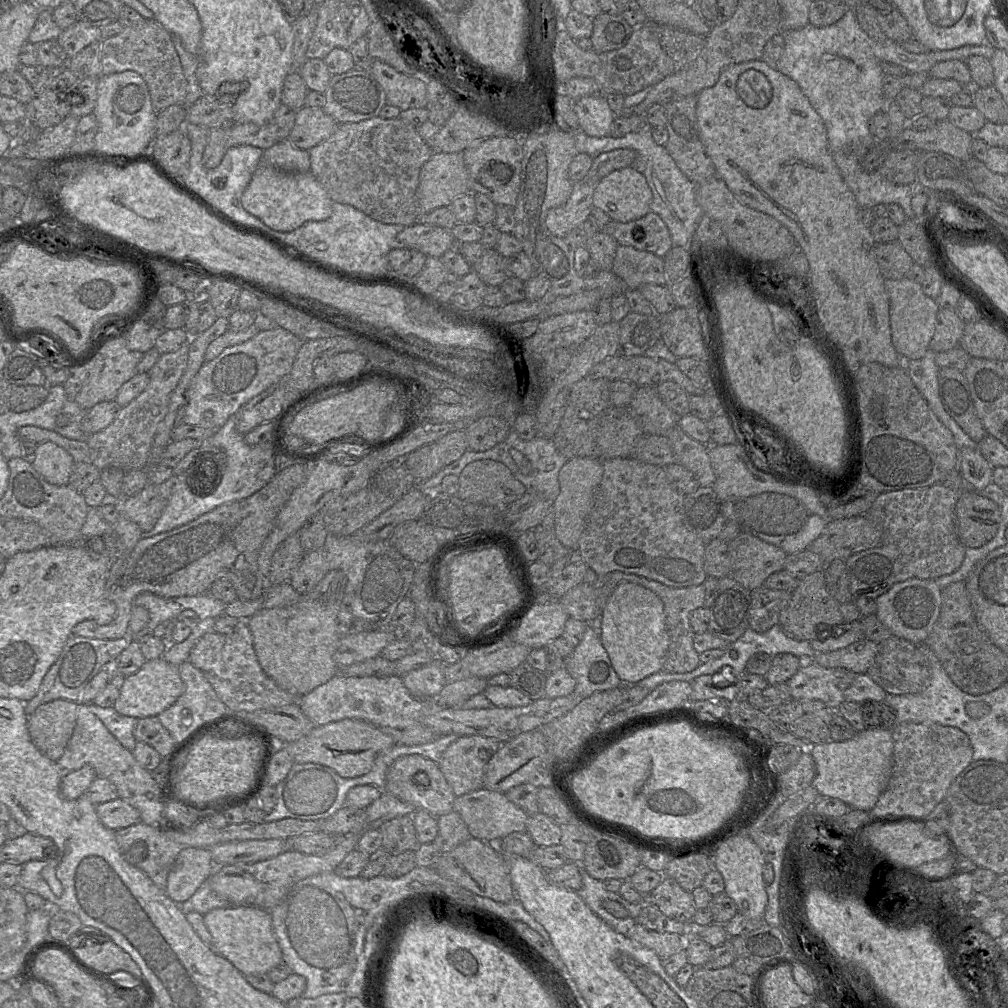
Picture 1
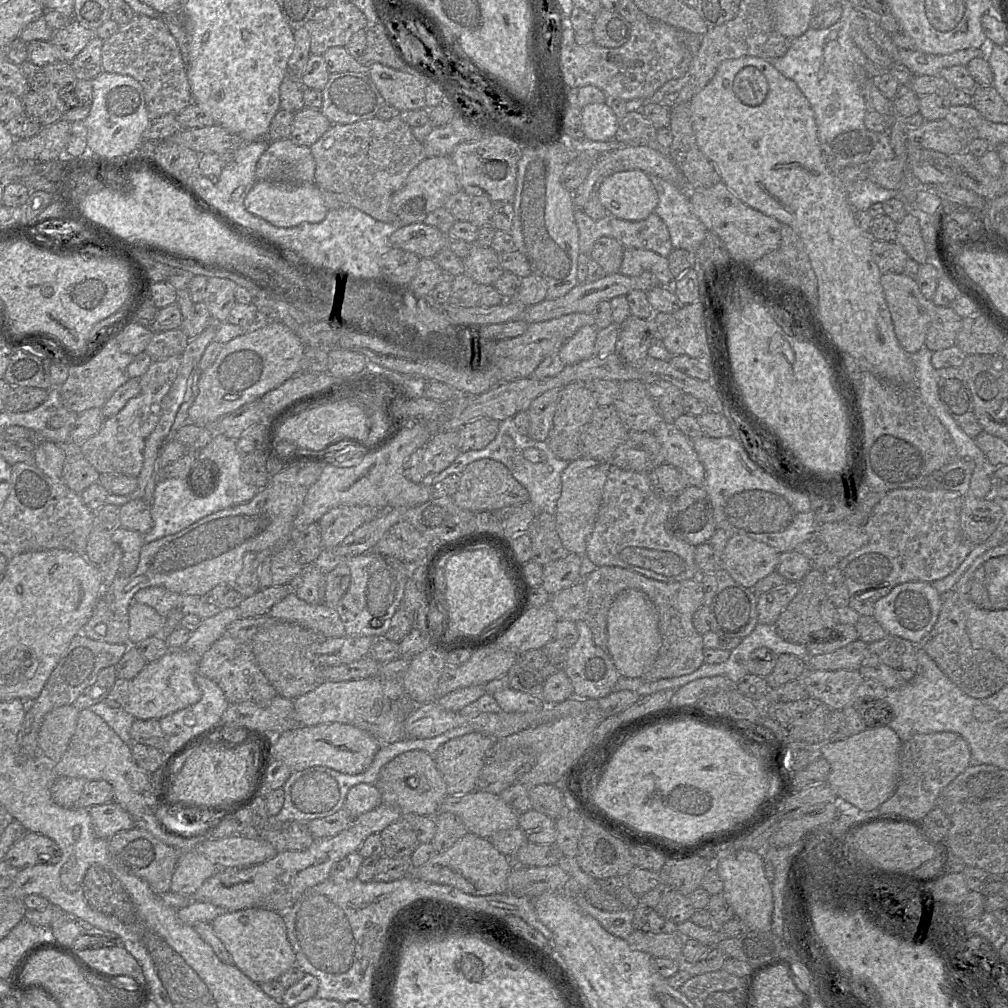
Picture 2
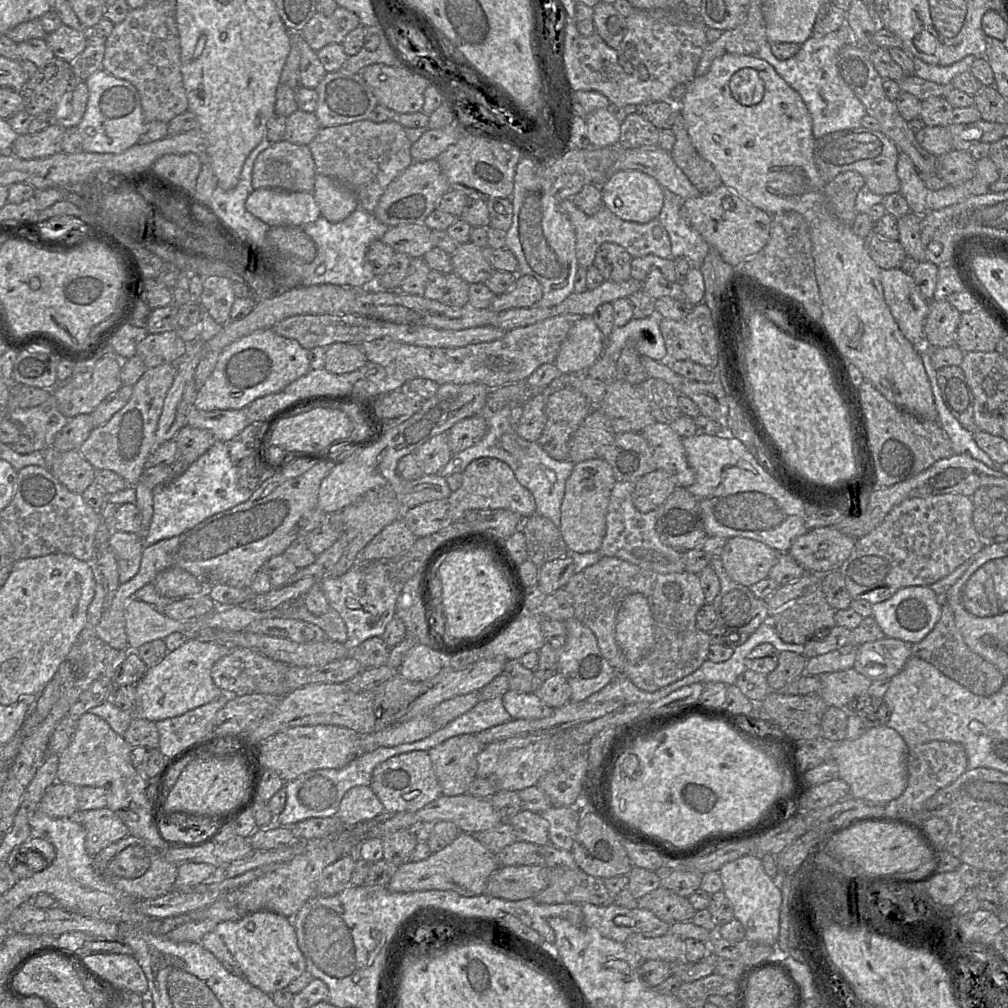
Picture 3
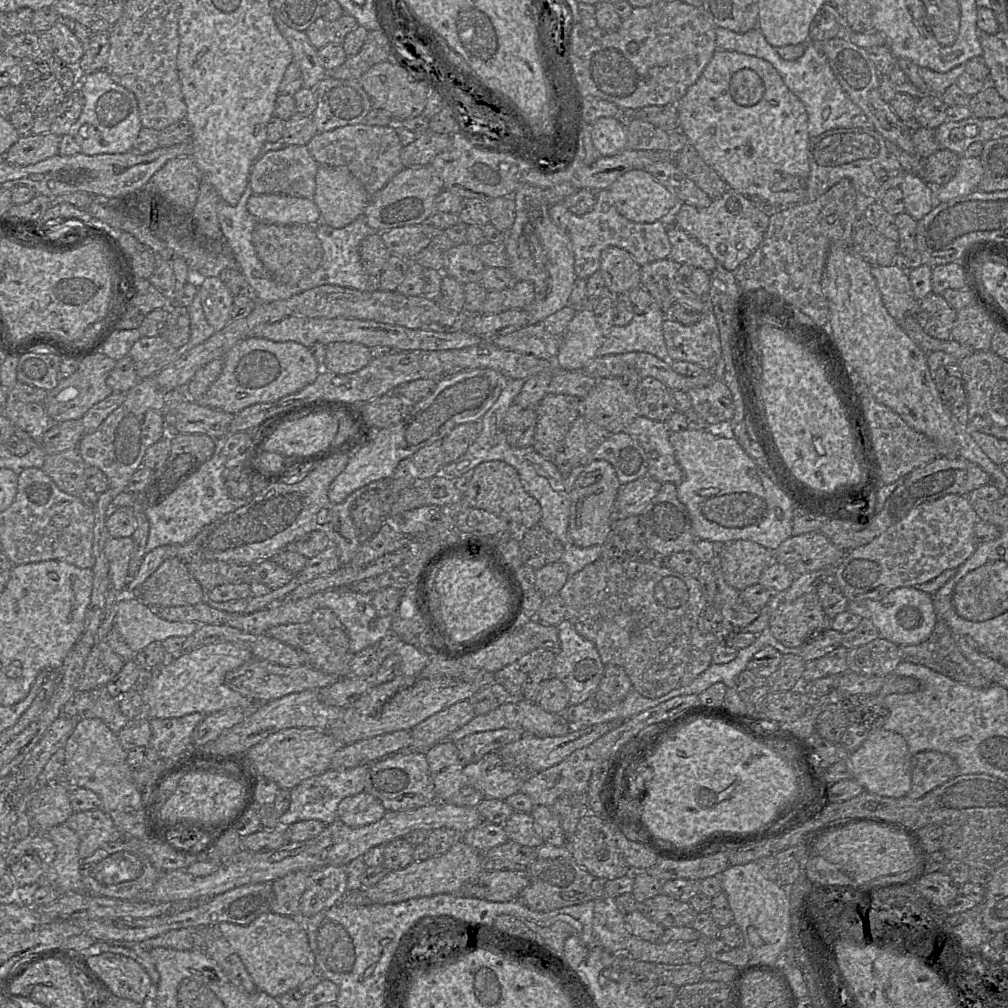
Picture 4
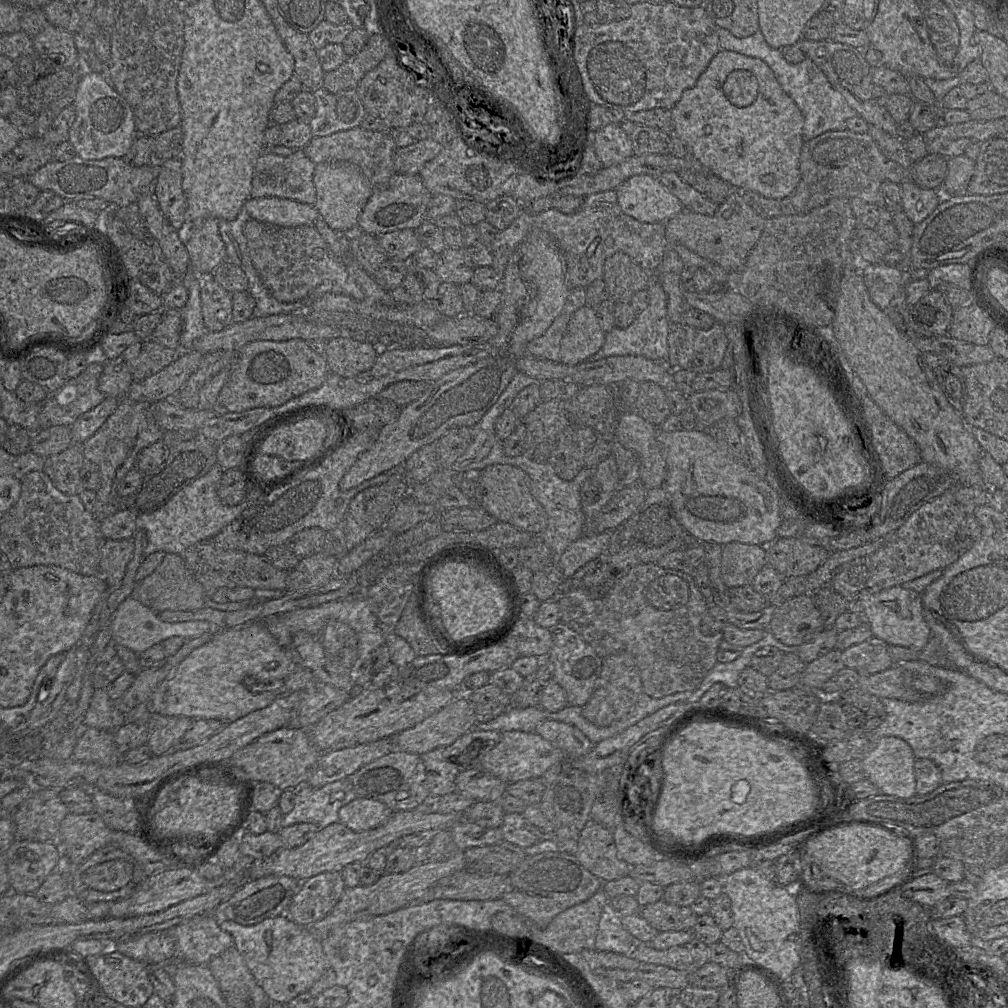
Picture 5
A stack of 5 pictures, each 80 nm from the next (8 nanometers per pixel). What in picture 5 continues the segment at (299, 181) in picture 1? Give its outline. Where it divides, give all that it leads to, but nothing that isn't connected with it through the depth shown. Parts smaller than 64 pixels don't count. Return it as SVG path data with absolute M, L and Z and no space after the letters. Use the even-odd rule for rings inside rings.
M279 197L250 198L245 208L251 219L280 227L313 225L318 216L313 205Z

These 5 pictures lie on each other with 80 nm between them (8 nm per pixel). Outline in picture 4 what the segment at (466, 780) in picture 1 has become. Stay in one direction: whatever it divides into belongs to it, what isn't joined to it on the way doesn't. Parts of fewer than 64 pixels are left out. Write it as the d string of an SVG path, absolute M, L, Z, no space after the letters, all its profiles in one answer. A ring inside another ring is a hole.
M440 741L428 749L425 755L436 801L449 800L464 786L464 764L459 758L456 744L451 741Z

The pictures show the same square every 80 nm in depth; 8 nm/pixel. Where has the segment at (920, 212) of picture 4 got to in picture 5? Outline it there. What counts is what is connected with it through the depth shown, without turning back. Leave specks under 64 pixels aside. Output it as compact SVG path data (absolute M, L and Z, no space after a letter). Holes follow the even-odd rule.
M910 178L901 183L901 192L903 211L915 225L931 215L942 200L940 190L921 188Z

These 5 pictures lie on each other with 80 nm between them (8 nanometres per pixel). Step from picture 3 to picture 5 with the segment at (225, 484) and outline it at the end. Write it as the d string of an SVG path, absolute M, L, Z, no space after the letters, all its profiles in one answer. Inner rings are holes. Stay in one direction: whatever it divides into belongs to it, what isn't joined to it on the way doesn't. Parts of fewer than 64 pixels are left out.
M216 463L206 475L181 489L163 507L137 516L136 528L144 530L147 536L144 558L157 551L182 556L196 543L211 540L249 507L247 500L236 506L225 506L221 503L217 495L217 483L223 473L220 465Z

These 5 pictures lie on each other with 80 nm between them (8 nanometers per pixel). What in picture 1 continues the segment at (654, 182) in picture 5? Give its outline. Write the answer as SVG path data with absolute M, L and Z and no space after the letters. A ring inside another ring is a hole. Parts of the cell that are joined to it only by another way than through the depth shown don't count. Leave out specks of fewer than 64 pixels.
M629 166L611 172L599 182L593 194L593 206L604 211L611 220L627 223L648 214L651 211L652 198L645 176Z

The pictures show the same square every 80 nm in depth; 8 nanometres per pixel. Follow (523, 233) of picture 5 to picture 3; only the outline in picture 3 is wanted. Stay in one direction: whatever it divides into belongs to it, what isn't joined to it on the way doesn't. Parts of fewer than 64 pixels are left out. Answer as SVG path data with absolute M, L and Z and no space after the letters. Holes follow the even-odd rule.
M572 199L561 201L559 206L560 211L569 218L575 229L576 257L578 261L576 274L580 275L580 277L585 268L594 264L598 248L606 242L622 246L632 258L643 257L649 254L660 258L671 257L671 241L665 227L658 218L647 223L625 221L613 214L604 205L596 214L588 216L573 203Z

